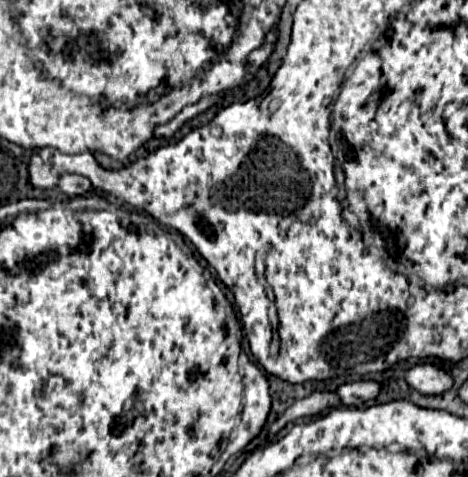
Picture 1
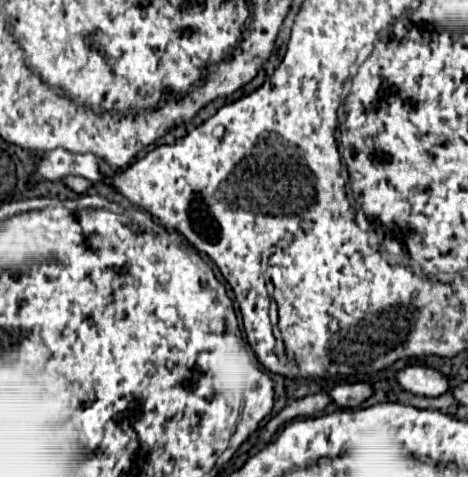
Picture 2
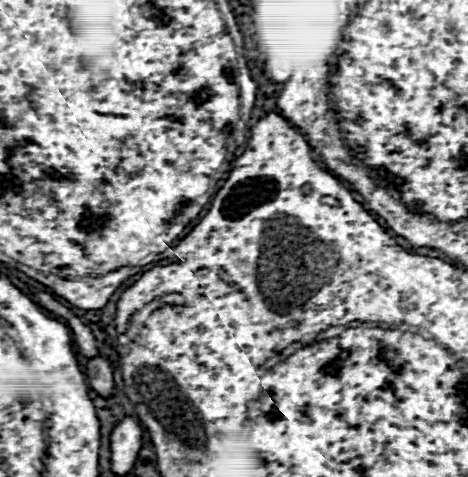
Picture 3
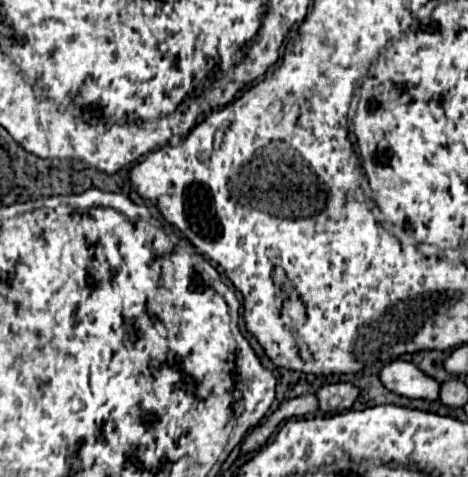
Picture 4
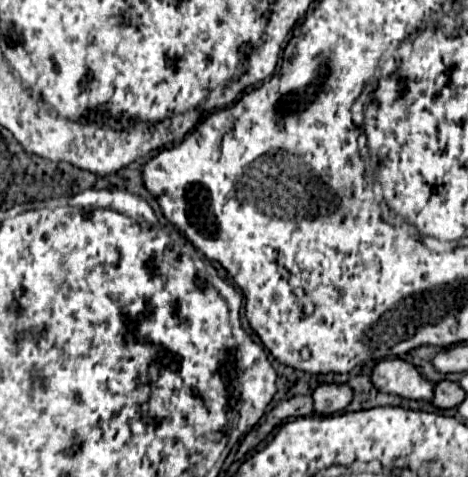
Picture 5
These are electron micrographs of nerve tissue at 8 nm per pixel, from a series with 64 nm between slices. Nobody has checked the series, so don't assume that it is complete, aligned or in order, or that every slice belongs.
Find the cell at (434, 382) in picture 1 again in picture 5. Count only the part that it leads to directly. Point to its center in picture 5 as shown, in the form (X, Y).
(402, 379)

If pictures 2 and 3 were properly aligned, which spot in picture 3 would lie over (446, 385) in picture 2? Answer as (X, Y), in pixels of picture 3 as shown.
(126, 476)

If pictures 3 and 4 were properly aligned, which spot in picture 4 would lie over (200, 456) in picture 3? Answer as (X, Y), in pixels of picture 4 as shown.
(437, 309)

